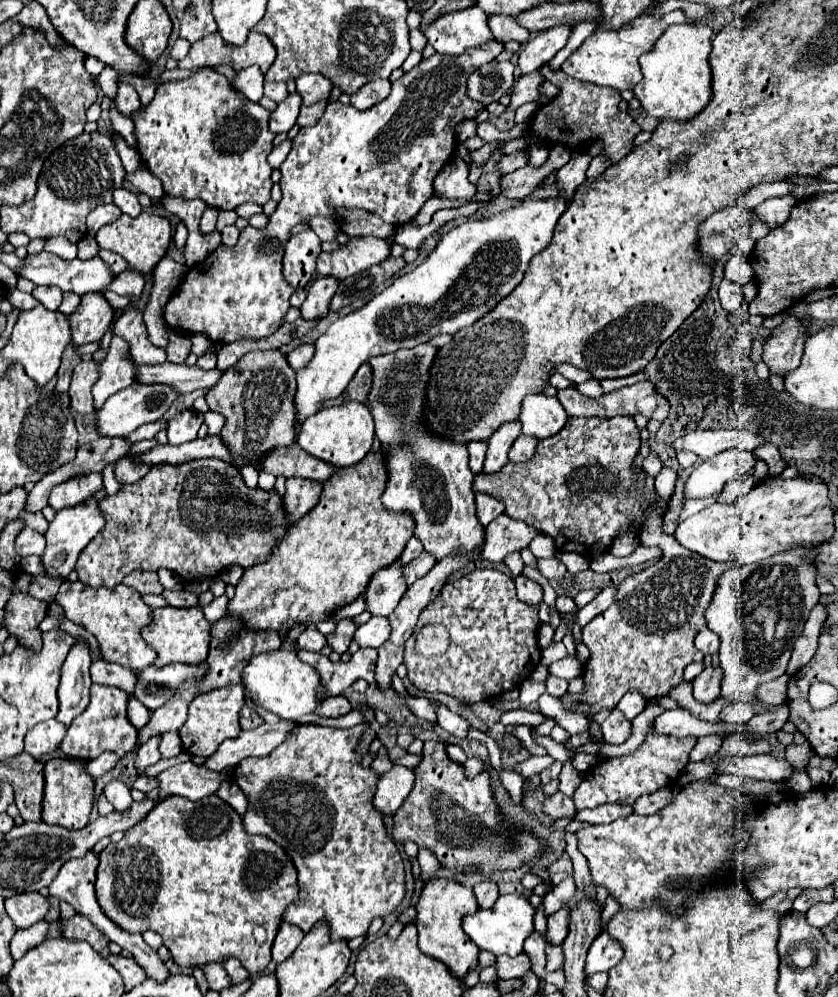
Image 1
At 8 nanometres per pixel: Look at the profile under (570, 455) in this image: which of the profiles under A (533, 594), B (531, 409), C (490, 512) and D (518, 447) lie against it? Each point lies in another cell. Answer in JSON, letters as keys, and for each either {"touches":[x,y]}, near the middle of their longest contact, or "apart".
{"A":"apart","B":{"touches":[556,432]},"C":{"touches":[494,497]},"D":{"touches":[529,459]}}

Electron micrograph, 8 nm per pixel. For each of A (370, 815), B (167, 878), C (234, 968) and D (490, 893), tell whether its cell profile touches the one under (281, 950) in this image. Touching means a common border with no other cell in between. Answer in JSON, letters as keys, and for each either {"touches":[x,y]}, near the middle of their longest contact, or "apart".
{"A":{"touches":[294,925]},"B":{"touches":[273,939]},"C":"apart","D":"apart"}

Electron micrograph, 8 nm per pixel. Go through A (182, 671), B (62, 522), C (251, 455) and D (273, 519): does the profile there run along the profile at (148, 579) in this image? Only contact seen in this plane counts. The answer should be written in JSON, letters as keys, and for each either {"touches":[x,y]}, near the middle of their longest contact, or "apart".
{"A":"apart","B":"apart","C":"apart","D":{"touches":[137,570]}}

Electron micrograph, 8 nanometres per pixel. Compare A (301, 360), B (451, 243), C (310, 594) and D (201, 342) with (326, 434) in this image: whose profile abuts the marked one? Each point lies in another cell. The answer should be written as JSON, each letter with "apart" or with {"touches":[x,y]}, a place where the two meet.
{"A":"apart","B":{"touches":[310,415]},"C":{"touches":[357,463]},"D":"apart"}

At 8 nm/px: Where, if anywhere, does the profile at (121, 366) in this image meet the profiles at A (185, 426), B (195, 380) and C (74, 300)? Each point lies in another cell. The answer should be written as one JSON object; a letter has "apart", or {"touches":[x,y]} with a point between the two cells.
{"A":"apart","B":{"touches":[138,374]},"C":"apart"}

